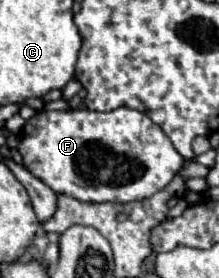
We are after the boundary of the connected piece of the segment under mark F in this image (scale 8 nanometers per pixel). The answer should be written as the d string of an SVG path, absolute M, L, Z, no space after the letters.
M126 107L108 113L38 111L26 121L18 151L24 167L52 191L96 203L144 201L164 189L184 165L182 155L160 127L148 115Z

